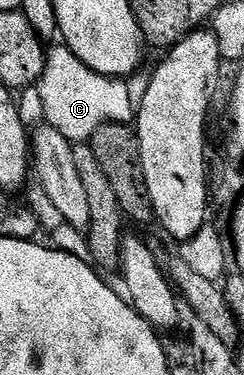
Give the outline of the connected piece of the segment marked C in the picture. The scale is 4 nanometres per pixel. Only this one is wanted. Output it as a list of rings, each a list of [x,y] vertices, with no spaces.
[[[64,45],[50,46],[47,51],[47,81],[37,84],[39,97],[43,97],[44,122],[55,127],[70,143],[89,143],[95,129],[108,123],[132,124],[135,119],[135,95],[129,92],[125,79],[112,79],[95,73],[71,49]]]

